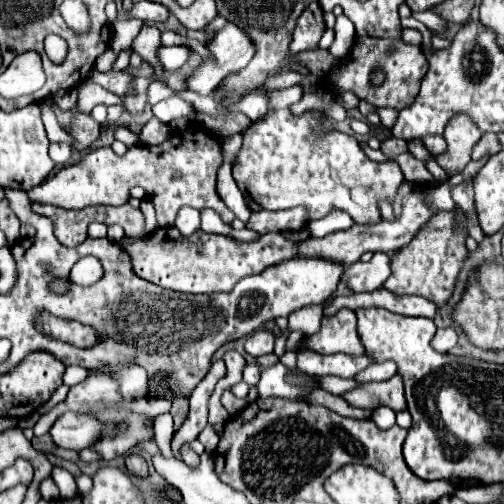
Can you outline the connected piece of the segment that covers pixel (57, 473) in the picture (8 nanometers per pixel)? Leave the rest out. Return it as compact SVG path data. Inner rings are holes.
M54 467L51 477L59 488L61 499L72 499L78 494L74 476L72 476L68 470L61 467Z

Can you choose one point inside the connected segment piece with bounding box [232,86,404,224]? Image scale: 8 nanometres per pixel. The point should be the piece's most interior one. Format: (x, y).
(283, 164)

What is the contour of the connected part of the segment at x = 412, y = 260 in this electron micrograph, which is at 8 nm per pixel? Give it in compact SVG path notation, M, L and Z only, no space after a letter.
M454 206L448 212L436 214L428 226L424 226L414 240L404 246L400 252L392 256L392 274L384 282L384 288L394 294L418 294L432 300L436 306L444 306L450 302L458 276L462 272L462 264L468 258L466 238L466 212L460 206Z

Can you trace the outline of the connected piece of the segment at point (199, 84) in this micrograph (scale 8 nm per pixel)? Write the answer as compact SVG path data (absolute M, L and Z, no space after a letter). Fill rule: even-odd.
M226 24L216 34L214 42L208 44L208 48L212 52L212 58L204 60L196 74L188 80L190 90L204 96L212 94L224 76L246 68L256 54L252 38L244 34L242 28L236 28L236 24Z

